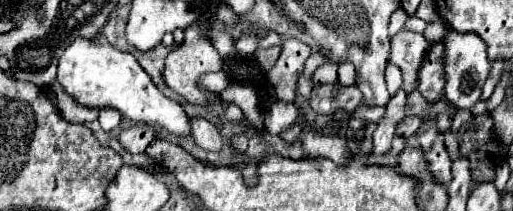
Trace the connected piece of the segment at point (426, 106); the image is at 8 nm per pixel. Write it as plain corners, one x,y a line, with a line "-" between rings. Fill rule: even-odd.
413,89
411,93
407,93
407,101
405,101
405,115
441,115
441,113
449,113
451,119
457,113
457,107
447,103
445,99
441,99
439,103
427,103
421,93
417,89

